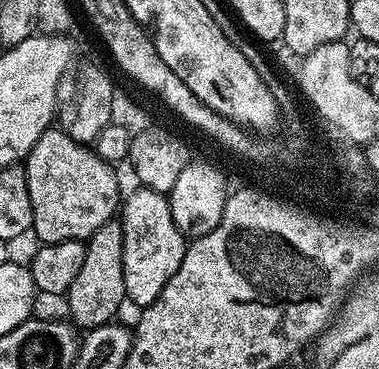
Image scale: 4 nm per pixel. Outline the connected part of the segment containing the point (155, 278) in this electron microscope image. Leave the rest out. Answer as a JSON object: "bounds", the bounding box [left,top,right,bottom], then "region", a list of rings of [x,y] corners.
{"bounds":[118,186,186,309],"region":[[[137,186],[132,196],[123,200],[118,211],[118,222],[122,231],[122,277],[124,278],[124,293],[129,300],[137,303],[137,308],[143,309],[159,299],[164,286],[174,277],[174,273],[182,265],[182,257],[186,246],[186,237],[178,229],[168,204],[168,195],[159,191],[151,191],[149,187]]]}

